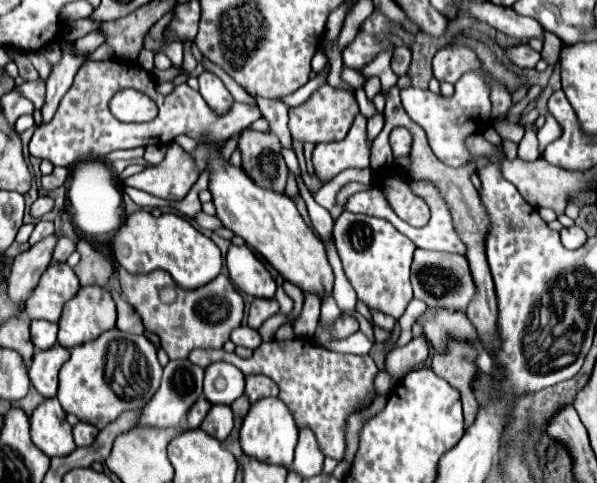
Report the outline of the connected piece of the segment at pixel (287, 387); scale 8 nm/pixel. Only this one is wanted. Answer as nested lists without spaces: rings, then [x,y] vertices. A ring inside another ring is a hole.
[[[292,338],[292,340],[268,340],[262,342],[254,356],[244,360],[236,354],[224,350],[192,350],[188,360],[196,366],[208,368],[212,362],[234,364],[242,374],[266,374],[280,388],[280,400],[292,412],[298,428],[310,428],[316,434],[318,446],[324,456],[342,460],[344,456],[344,424],[350,412],[356,412],[358,402],[366,400],[372,394],[372,380],[378,374],[378,366],[370,356],[358,354],[340,354],[324,346],[318,346],[310,340]]]

